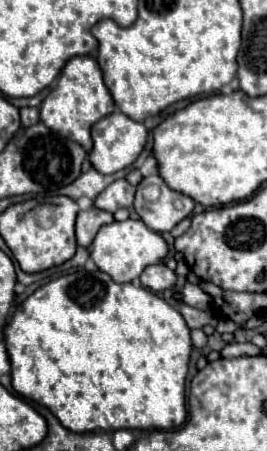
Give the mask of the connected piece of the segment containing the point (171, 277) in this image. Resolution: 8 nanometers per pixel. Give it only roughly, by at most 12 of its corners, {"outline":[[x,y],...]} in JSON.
{"outline":[[163,262],[147,266],[139,282],[163,292],[175,286],[177,276]]}

